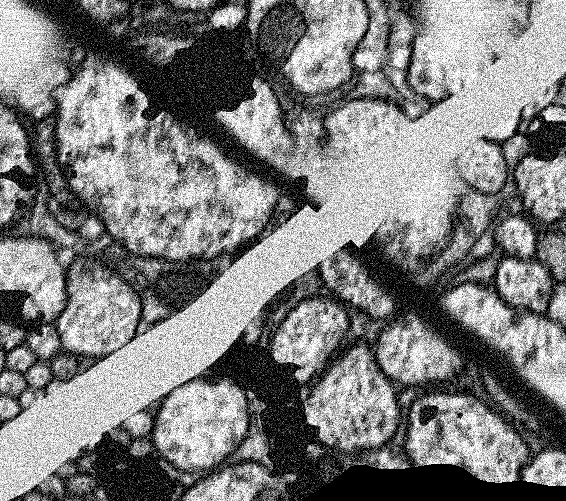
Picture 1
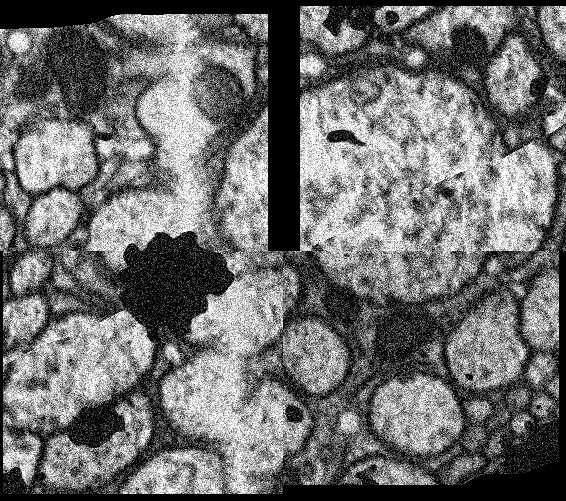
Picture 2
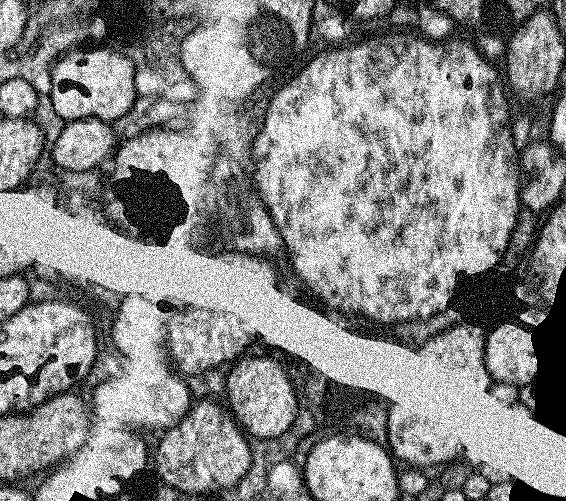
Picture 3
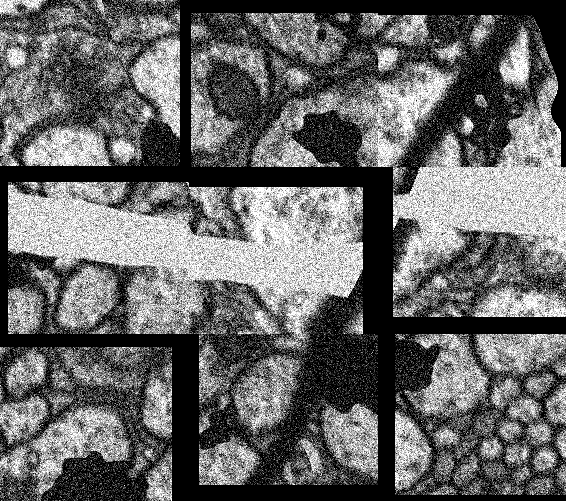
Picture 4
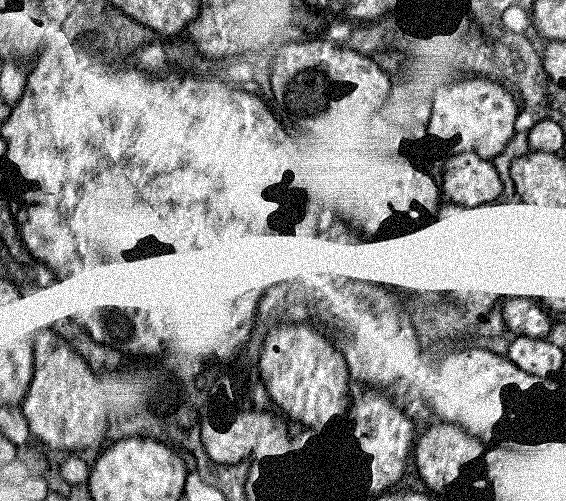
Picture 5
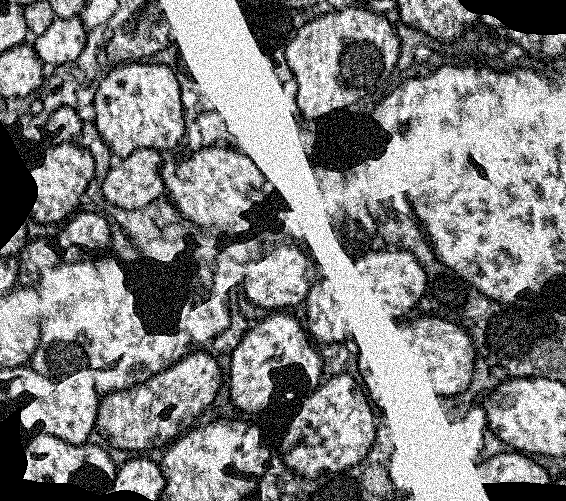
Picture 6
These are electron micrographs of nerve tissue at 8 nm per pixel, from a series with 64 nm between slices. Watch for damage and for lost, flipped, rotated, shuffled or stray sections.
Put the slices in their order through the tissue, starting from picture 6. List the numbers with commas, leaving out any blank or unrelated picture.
6, 5, 4, 3, 2, 1

